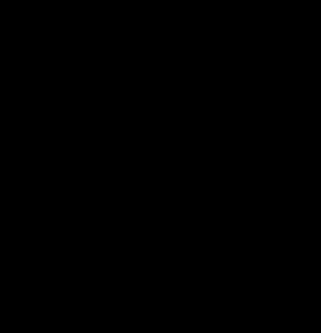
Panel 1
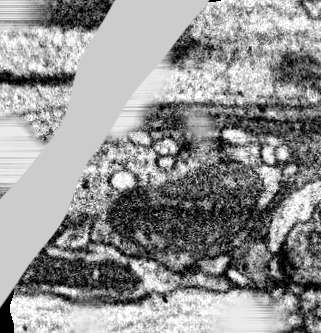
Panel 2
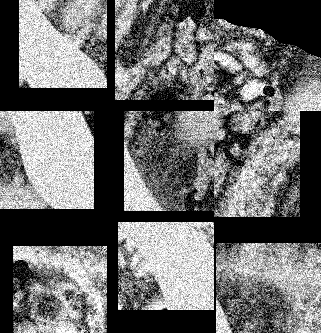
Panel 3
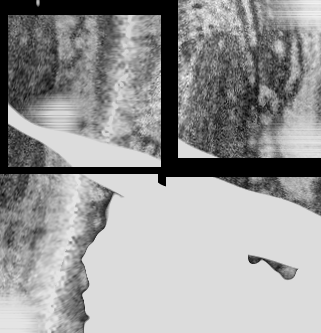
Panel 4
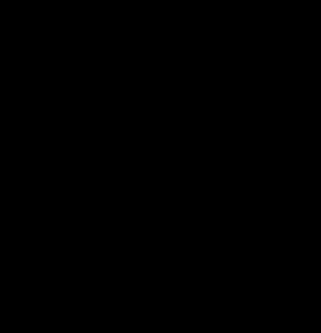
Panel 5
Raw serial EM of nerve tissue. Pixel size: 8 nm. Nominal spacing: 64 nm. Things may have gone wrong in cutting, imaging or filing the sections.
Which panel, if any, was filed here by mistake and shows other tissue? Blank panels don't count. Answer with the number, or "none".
none

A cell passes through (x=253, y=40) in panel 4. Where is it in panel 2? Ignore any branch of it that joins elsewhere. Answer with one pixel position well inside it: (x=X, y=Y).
(x=70, y=237)

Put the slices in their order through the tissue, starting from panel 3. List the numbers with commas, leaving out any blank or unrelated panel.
3, 2, 4

